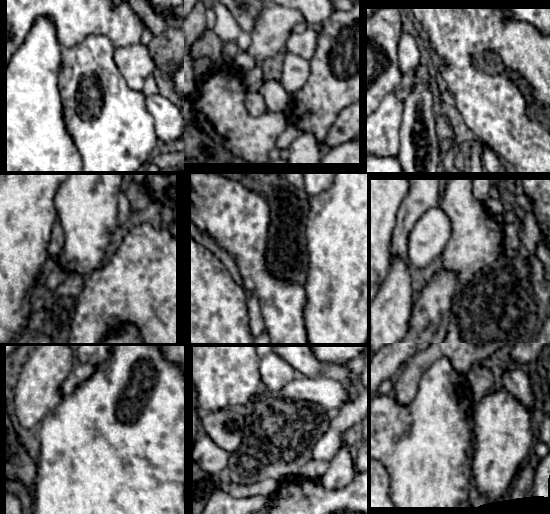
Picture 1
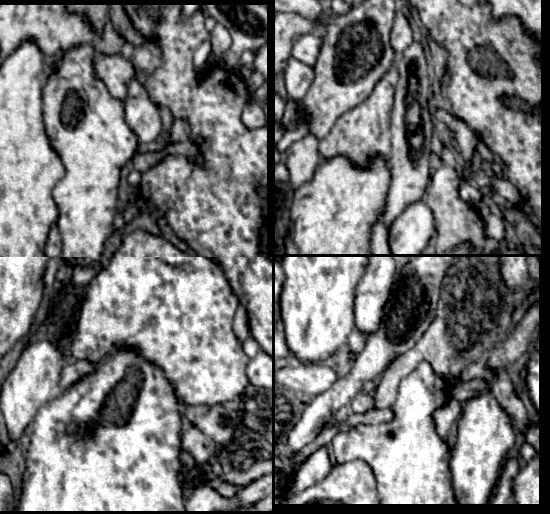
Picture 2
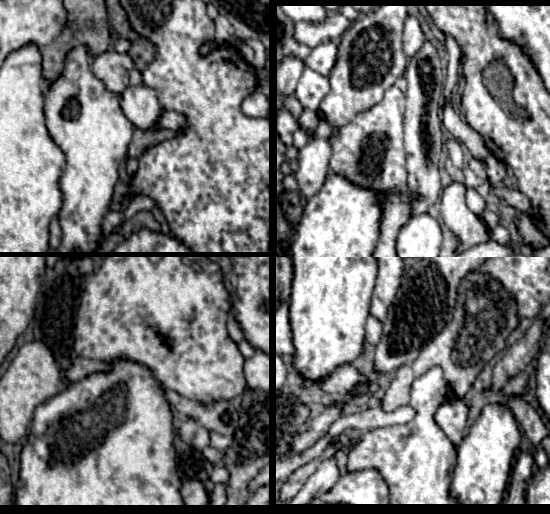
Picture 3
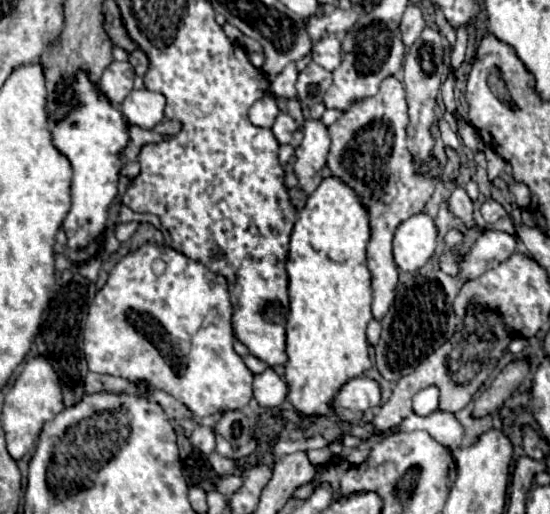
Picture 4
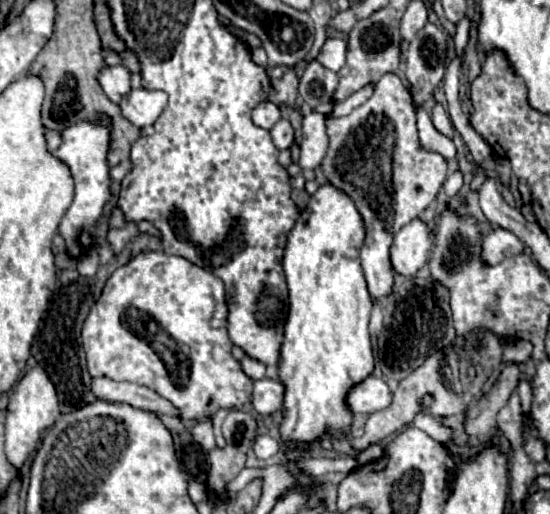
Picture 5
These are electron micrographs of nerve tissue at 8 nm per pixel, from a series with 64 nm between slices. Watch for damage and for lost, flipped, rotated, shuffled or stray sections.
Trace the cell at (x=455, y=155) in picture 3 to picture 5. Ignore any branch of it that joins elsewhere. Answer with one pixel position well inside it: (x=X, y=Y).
(x=441, y=120)

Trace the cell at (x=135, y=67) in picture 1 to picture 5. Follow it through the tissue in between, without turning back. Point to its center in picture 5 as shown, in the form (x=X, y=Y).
(x=115, y=81)

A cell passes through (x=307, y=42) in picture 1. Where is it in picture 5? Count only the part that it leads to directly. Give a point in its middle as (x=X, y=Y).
(x=333, y=55)

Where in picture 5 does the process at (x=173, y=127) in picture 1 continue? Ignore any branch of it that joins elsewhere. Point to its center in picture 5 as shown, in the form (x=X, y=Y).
(x=141, y=108)

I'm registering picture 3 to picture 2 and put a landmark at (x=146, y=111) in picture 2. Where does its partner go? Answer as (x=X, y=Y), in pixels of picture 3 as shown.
(x=149, y=101)

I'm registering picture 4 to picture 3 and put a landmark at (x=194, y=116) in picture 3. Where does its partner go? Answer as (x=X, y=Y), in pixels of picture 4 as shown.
(x=200, y=122)

